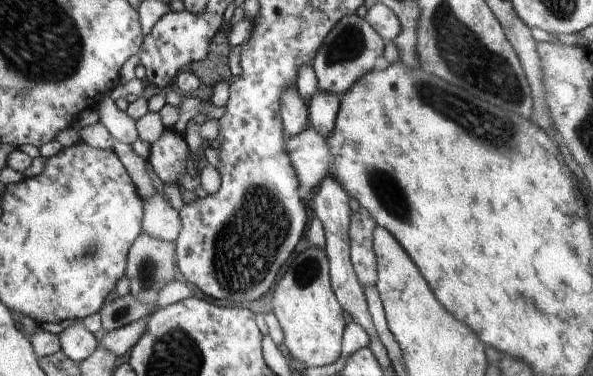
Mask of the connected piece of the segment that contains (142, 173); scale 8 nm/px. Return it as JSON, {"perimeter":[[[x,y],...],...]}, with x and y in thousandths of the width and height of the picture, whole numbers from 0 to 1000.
{"perimeter":[[[196,375],[191,404],[199,412],[206,439],[212,444],[212,455],[223,471],[223,481],[226,481],[226,492],[229,492],[239,529],[250,529],[250,524],[266,513],[260,503],[260,487],[256,487],[250,455],[246,455],[246,444],[250,444],[248,428],[233,415],[223,388],[209,386],[206,375]]]}

